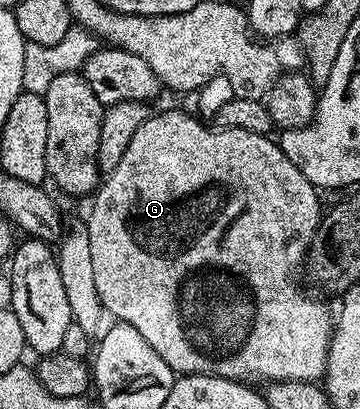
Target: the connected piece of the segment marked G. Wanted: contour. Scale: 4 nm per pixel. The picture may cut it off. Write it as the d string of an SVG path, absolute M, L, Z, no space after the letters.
M168 109L165 113L153 112L146 119L146 123L142 123L142 127L138 127L138 131L134 131L134 139L130 139L130 143L126 146L126 152L122 155L118 167L114 167L114 171L107 173L103 180L101 180L94 196L91 198L91 201L93 200L92 210L89 211L88 217L86 216L88 234L90 235L90 255L94 266L94 287L98 287L98 299L104 307L105 314L116 321L130 323L130 327L134 327L142 335L142 339L146 339L146 343L150 343L150 347L154 347L154 351L158 351L158 355L162 355L162 359L166 359L166 363L172 369L173 374L176 375L197 373L198 375L225 377L231 381L242 381L245 383L269 383L288 380L319 382L324 376L324 368L328 359L328 343L332 340L334 317L331 312L328 314L327 307L318 298L311 297L300 286L300 277L302 281L302 270L306 265L308 249L312 245L316 229L320 226L322 208L320 209L319 196L321 197L321 194L316 186L310 183L310 179L306 179L306 175L302 175L302 171L298 171L298 167L294 167L294 163L290 163L290 159L286 159L286 155L281 151L279 144L271 136L221 127L207 129L198 118L191 117L190 114L183 113L180 109Z

